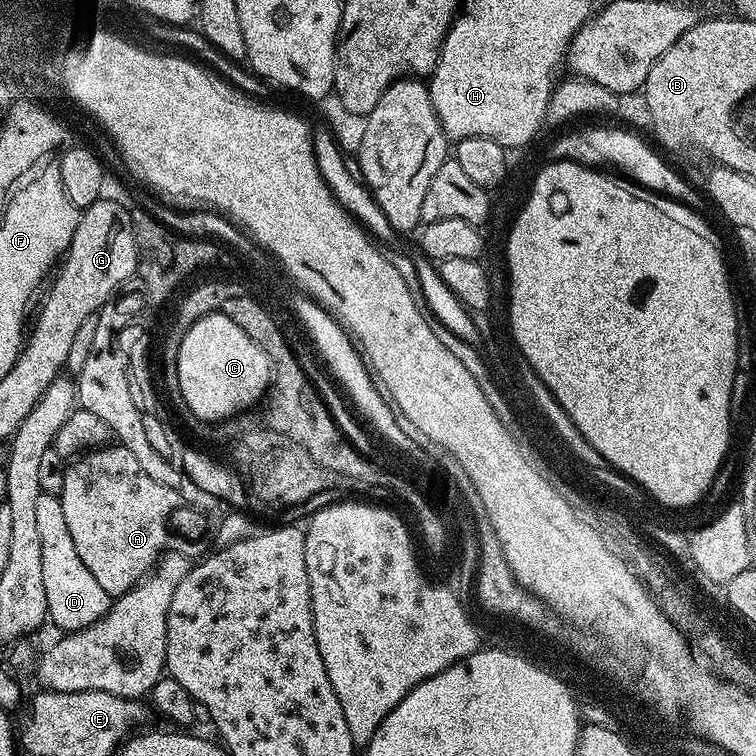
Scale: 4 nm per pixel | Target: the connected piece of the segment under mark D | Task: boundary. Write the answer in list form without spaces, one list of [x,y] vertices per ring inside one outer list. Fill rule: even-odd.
[[[41,492],[35,516],[42,545],[42,579],[46,586],[48,620],[56,623],[61,633],[80,631],[103,618],[110,607],[110,598],[106,590],[98,586],[94,574],[86,570],[82,558],[78,558],[78,550],[74,550],[72,535],[66,527],[66,513],[62,511],[59,496]]]

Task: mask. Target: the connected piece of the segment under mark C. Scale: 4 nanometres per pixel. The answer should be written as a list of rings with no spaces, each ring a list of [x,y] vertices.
[[[217,310],[185,330],[185,337],[181,340],[177,354],[177,376],[182,398],[197,418],[223,422],[245,410],[255,409],[265,399],[272,382],[272,368],[270,358],[264,353],[262,346],[258,346],[258,342],[254,342],[254,338],[246,335],[236,323],[230,322],[223,310]]]

